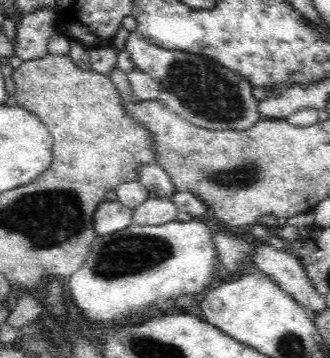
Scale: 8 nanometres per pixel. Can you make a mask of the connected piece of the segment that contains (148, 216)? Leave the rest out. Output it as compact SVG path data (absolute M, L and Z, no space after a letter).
M149 197L133 209L133 223L139 226L161 226L176 221L177 206L168 198Z

